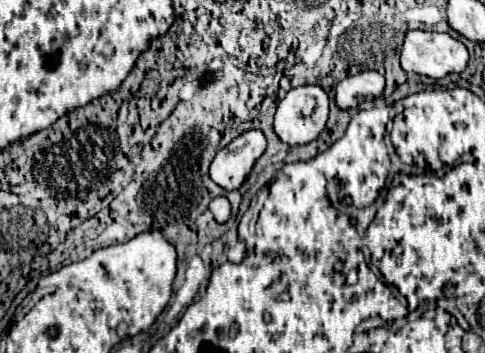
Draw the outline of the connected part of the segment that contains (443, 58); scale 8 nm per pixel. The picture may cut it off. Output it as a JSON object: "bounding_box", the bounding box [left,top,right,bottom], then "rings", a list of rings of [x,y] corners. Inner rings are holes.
{"bounding_box":[402,30,468,78],"rings":[[[410,30],[402,46],[402,70],[428,78],[444,78],[452,72],[464,72],[468,66],[468,50],[450,34]]]}

